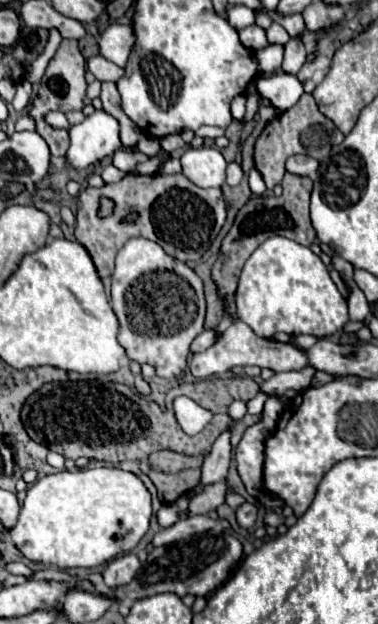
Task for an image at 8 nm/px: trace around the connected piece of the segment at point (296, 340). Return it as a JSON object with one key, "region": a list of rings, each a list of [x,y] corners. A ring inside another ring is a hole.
{"region":[[[299,335],[293,338],[292,343],[299,349],[308,350],[309,348],[311,348],[311,346],[313,346],[313,344],[315,344],[319,340],[325,339],[330,339],[330,337],[317,338],[316,336],[313,335]]]}

